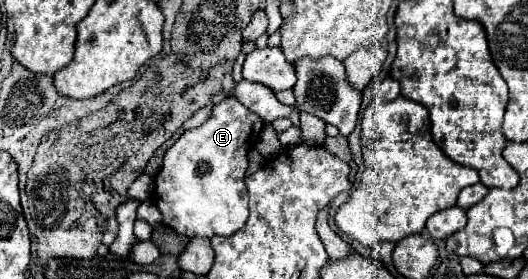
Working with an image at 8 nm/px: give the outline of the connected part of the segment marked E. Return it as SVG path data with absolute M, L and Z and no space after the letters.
M227 96L223 102L213 106L211 118L193 130L185 130L181 138L167 150L163 158L163 168L155 176L155 192L153 200L163 214L163 224L171 226L175 232L187 238L213 238L213 236L229 236L245 226L249 210L249 198L245 188L245 172L247 172L247 154L253 148L255 140L263 130L263 120L249 108L245 108L235 96Z

